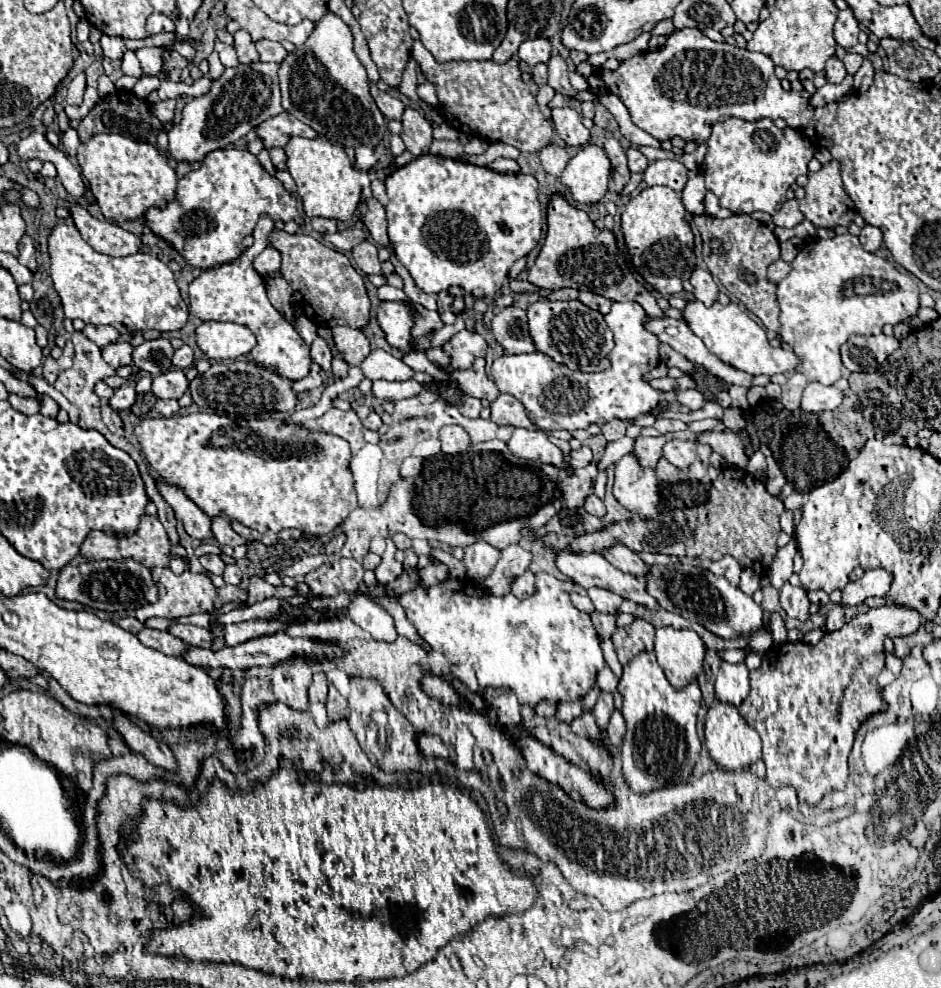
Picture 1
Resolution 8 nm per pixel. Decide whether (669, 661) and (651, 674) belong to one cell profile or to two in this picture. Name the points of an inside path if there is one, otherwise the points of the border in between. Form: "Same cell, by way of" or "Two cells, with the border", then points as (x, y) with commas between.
Two cells, with the border (653, 652), (656, 654), (666, 679), (669, 679), (673, 686), (681, 689), (697, 681)

